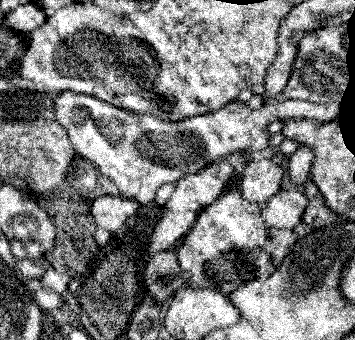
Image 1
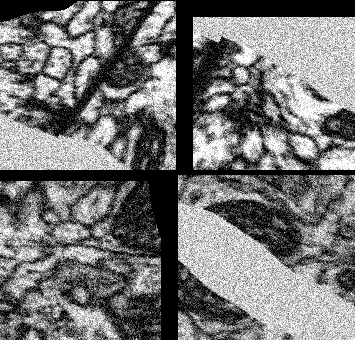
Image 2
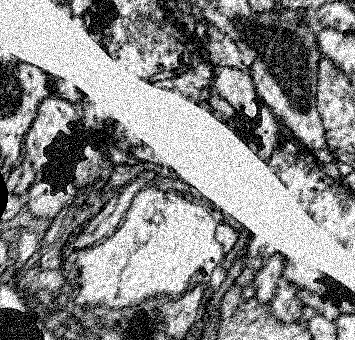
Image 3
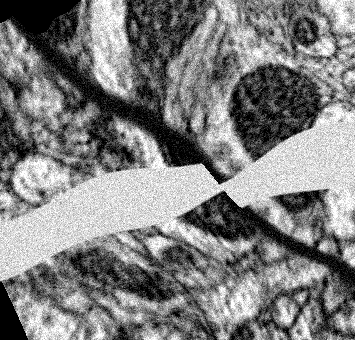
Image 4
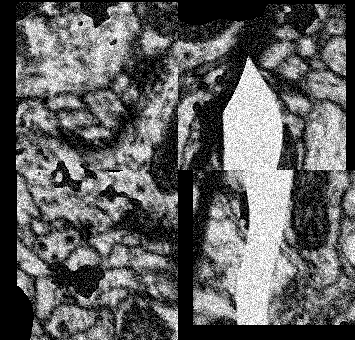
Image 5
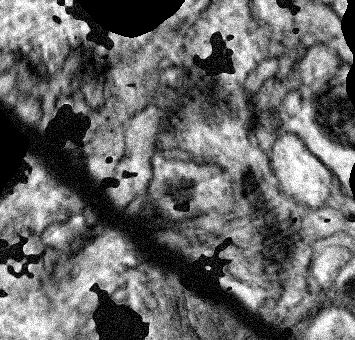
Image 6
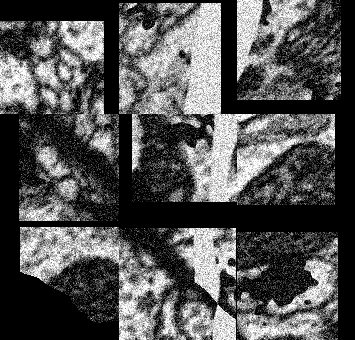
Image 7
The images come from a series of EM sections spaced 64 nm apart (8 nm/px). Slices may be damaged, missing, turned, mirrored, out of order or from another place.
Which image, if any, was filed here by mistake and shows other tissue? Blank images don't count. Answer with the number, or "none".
1

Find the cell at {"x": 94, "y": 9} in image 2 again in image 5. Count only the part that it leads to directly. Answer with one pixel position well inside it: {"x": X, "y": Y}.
{"x": 50, "y": 291}

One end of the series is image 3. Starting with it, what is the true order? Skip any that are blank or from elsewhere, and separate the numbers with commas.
3, 6, 5, 2, 7, 4

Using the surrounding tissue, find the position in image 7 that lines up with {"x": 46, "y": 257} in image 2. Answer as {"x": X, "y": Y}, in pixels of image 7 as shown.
{"x": 138, "y": 81}

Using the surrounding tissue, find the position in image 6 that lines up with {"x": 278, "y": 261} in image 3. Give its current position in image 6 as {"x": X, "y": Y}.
{"x": 119, "y": 273}

